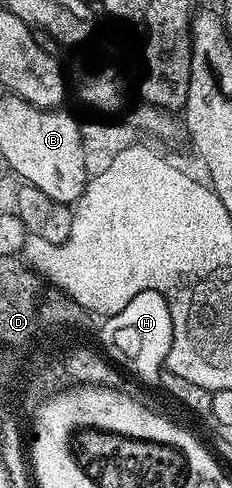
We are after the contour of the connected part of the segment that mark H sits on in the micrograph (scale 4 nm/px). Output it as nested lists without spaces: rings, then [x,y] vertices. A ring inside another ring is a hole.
[[[140,285],[139,291],[133,292],[121,307],[113,309],[96,309],[90,307],[89,301],[79,300],[84,322],[90,322],[95,328],[96,340],[100,340],[117,357],[116,362],[125,365],[142,384],[156,386],[161,374],[161,365],[168,361],[168,355],[176,348],[177,342],[177,317],[171,307],[171,298],[165,297],[161,285]]]

